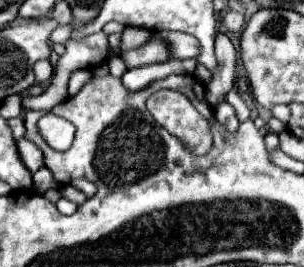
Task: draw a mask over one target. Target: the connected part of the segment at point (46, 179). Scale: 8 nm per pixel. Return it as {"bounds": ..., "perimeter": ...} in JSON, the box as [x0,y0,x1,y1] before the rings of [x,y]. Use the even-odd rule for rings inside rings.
{"bounds":[35,168,55,194],"perimeter":[[[41,168],[39,172],[35,172],[35,188],[41,194],[45,190],[49,190],[49,188],[55,188],[55,180],[53,180],[53,176],[51,176],[51,172],[47,168]]]}

